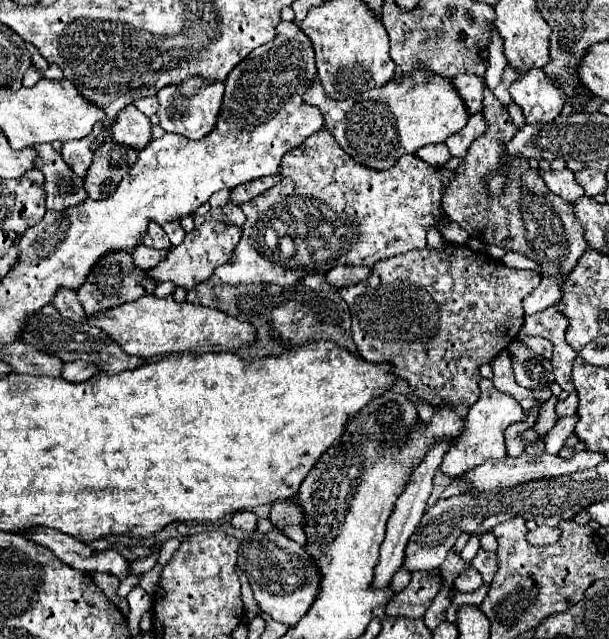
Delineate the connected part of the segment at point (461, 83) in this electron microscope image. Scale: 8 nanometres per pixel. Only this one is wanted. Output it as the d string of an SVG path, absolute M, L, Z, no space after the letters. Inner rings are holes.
M457 75L453 77L453 85L459 91L459 95L463 97L467 109L471 115L481 111L481 99L483 99L483 91L485 91L485 79L477 77L477 75Z

